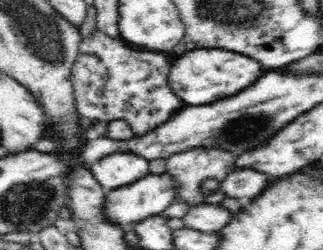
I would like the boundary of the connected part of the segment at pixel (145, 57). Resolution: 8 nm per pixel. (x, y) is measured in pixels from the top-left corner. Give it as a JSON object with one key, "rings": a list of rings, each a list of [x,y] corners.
{"rings":[[[96,28],[80,41],[78,56],[72,65],[77,112],[98,121],[125,120],[136,137],[149,134],[186,106],[169,86],[169,64],[164,54],[135,48],[122,38],[112,38]]]}

